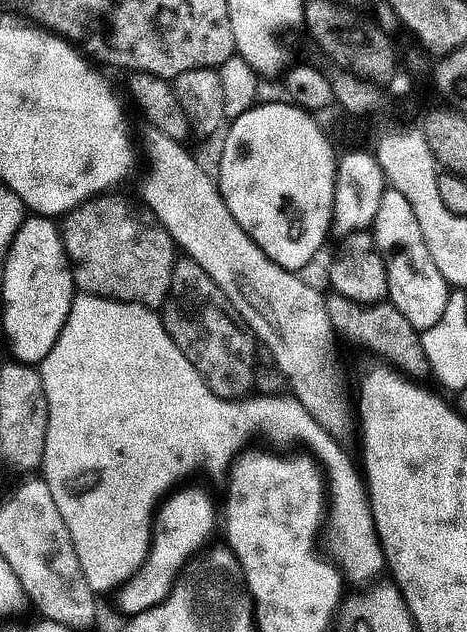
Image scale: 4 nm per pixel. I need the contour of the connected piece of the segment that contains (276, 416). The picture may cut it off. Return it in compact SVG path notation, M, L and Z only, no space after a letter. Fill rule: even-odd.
M80 293L76 297L75 303L71 305L67 323L53 348L53 352L49 352L49 356L41 363L41 373L43 375L43 387L45 388L47 410L49 412L49 428L47 429L47 439L45 440L45 456L41 467L41 478L42 481L47 483L49 490L53 492L53 500L57 504L61 520L65 520L65 524L69 528L69 536L73 540L73 548L77 552L77 560L81 564L81 572L84 579L88 582L89 588L96 595L102 596L102 594L109 593L110 590L112 592L118 591L143 569L143 565L147 563L147 557L151 555L151 539L153 537L155 515L161 503L176 487L186 483L188 481L186 478L190 474L197 473L198 470L207 469L211 474L226 475L235 459L239 457L241 451L248 445L247 438L255 438L258 434L263 438L268 438L272 442L270 445L275 448L308 446L308 448L303 448L310 451L315 461L325 471L326 477L329 479L329 526L335 529L335 534L339 537L339 547L336 548L334 557L341 563L341 568L346 577L350 581L352 578L355 582L368 581L367 583L370 583L375 580L370 580L370 578L377 577L381 572L384 573L385 559L383 550L379 547L379 537L375 531L375 521L371 515L371 506L367 500L364 481L361 479L356 465L354 468L346 452L335 443L338 442L336 437L318 424L317 420L302 407L302 404L294 396L288 396L286 393L284 393L285 395L271 394L268 398L248 396L238 401L218 400L213 391L210 390L210 386L203 378L201 372L182 354L181 348L174 343L173 338L166 334L164 320L154 309L145 306L134 306L128 302L117 302L109 298L98 298L95 294ZM95 338L107 338L107 350L95 350ZM215 409L227 416L227 426L213 426L212 415Z

